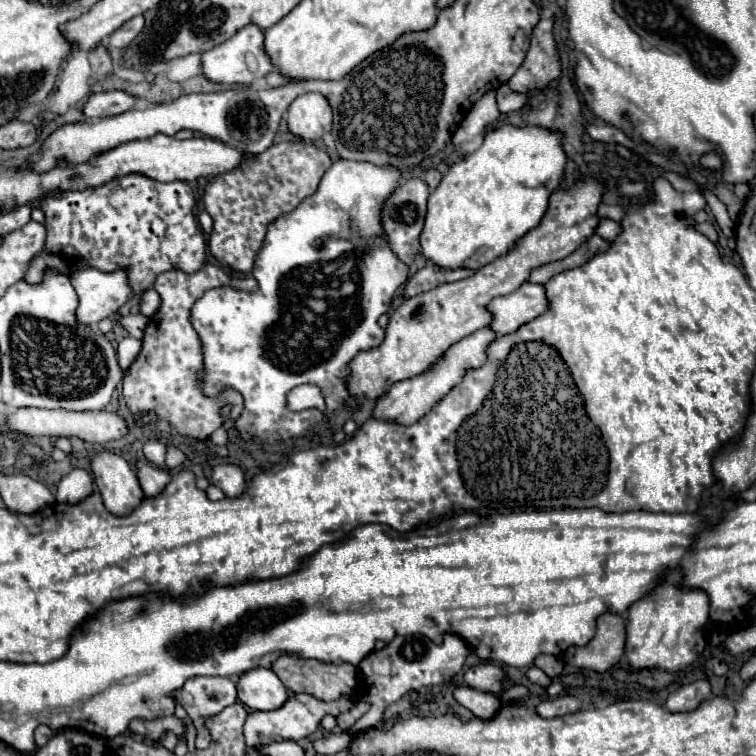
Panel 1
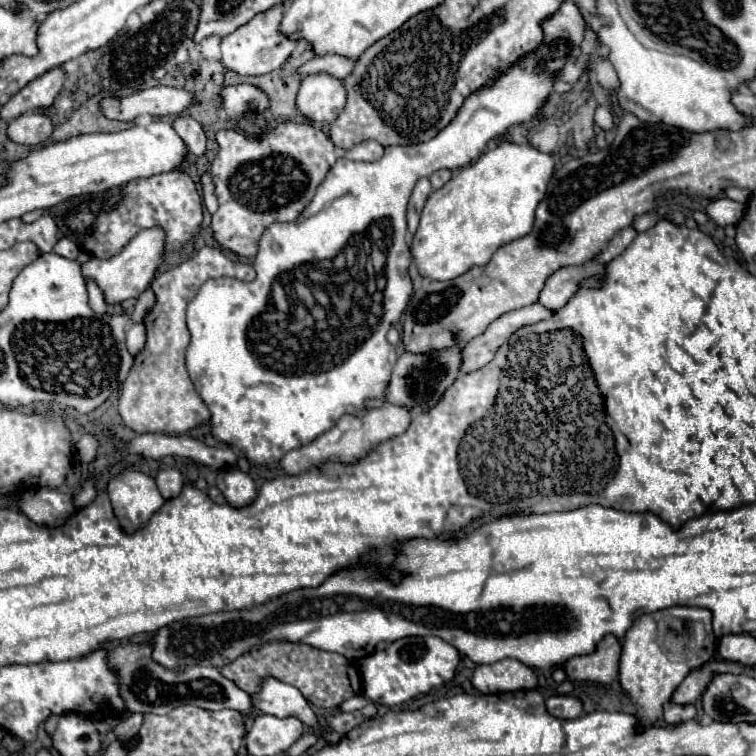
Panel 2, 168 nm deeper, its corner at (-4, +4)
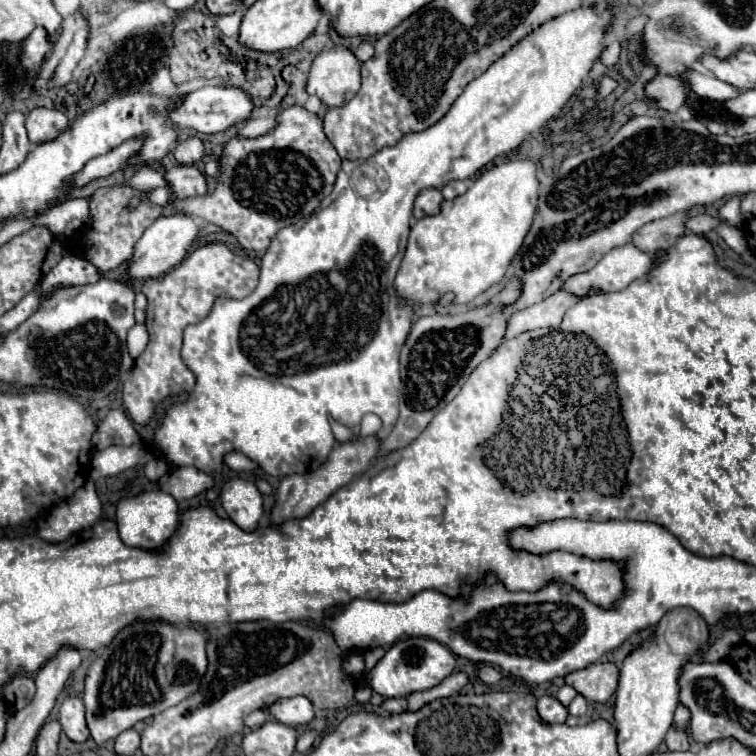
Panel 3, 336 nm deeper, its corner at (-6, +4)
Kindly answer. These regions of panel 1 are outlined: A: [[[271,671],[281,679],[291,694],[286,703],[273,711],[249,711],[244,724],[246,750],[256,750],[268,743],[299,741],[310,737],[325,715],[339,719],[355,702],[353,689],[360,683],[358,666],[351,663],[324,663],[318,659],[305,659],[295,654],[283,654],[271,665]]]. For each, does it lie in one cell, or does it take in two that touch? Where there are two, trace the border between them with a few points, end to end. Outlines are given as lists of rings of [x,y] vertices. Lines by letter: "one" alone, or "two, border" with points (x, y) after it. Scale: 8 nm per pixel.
A: two, border (291, 694), (305, 692), (325, 701), (335, 700), (343, 695), (351, 695), (353, 697)

